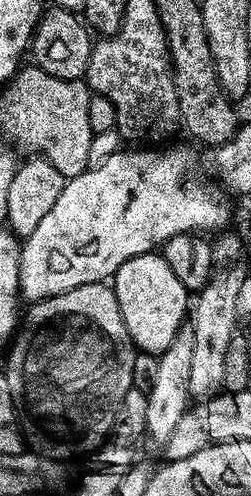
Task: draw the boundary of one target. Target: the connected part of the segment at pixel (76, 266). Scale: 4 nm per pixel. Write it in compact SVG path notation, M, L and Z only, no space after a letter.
M168 145L166 148L120 148L116 154L109 156L109 160L105 160L105 164L90 167L81 176L69 178L64 181L61 196L57 196L57 204L53 204L50 212L42 218L41 224L37 224L37 228L22 243L23 251L21 252L21 268L19 269L19 292L26 301L28 298L28 303L34 304L43 298L52 298L53 296L64 294L73 288L84 286L85 284L107 282L114 279L117 268L121 268L121 264L125 264L125 260L129 260L133 256L141 256L142 254L158 251L160 248L166 247L167 241L178 234L207 232L203 230L215 230L214 232L219 232L226 227L223 225L230 220L231 210L227 207L226 200L228 201L228 199L225 197L224 191L214 181L211 181L211 183L206 182L203 178L199 178L198 172L195 171L199 166L199 162L195 159L195 154L189 147L170 146Z

